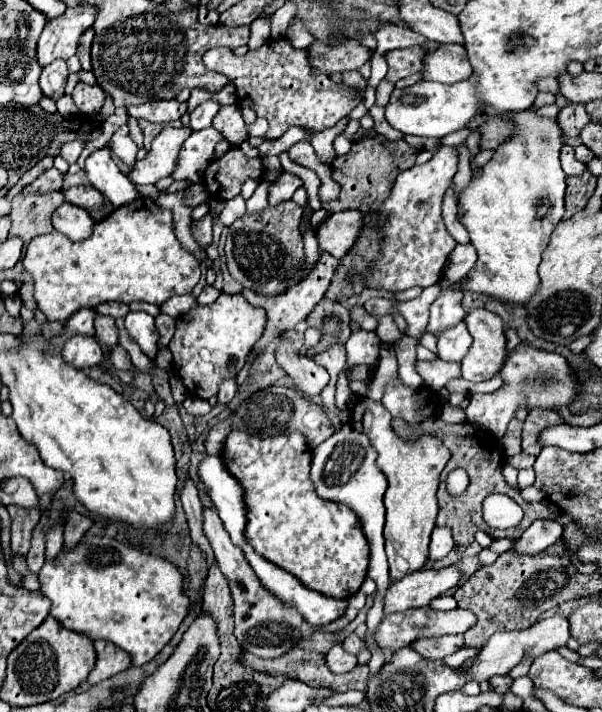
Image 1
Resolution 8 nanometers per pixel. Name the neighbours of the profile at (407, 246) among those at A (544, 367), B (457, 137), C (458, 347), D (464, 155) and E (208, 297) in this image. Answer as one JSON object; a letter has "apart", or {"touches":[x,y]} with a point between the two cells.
{"A":"apart","B":{"touches":[449,145]},"C":"apart","D":{"touches":[457,164]},"E":"apart"}

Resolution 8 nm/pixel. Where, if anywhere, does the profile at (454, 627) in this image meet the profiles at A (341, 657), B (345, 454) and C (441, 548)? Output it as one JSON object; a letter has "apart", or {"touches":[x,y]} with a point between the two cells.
{"A":"apart","B":{"touches":[375,637]},"C":"apart"}

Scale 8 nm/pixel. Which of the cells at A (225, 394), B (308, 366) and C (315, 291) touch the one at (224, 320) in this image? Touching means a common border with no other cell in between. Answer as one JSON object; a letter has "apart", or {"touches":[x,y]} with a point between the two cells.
{"A":{"touches":[223,380]},"B":"apart","C":{"touches":[265,312]}}

